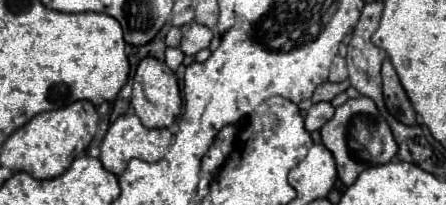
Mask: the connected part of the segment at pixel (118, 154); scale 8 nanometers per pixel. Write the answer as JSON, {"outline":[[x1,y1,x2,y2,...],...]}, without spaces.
{"outline":[[123,114,119,116,111,128,107,130,103,142,101,142,101,164,113,172,113,174,121,174,125,168,127,168,127,162,131,158,139,158,139,160,145,160,145,162,157,162,165,156,167,148,171,144,171,132,167,128,157,128,157,130,151,130,151,128,145,128,141,124,141,120,135,116,135,114]]}

